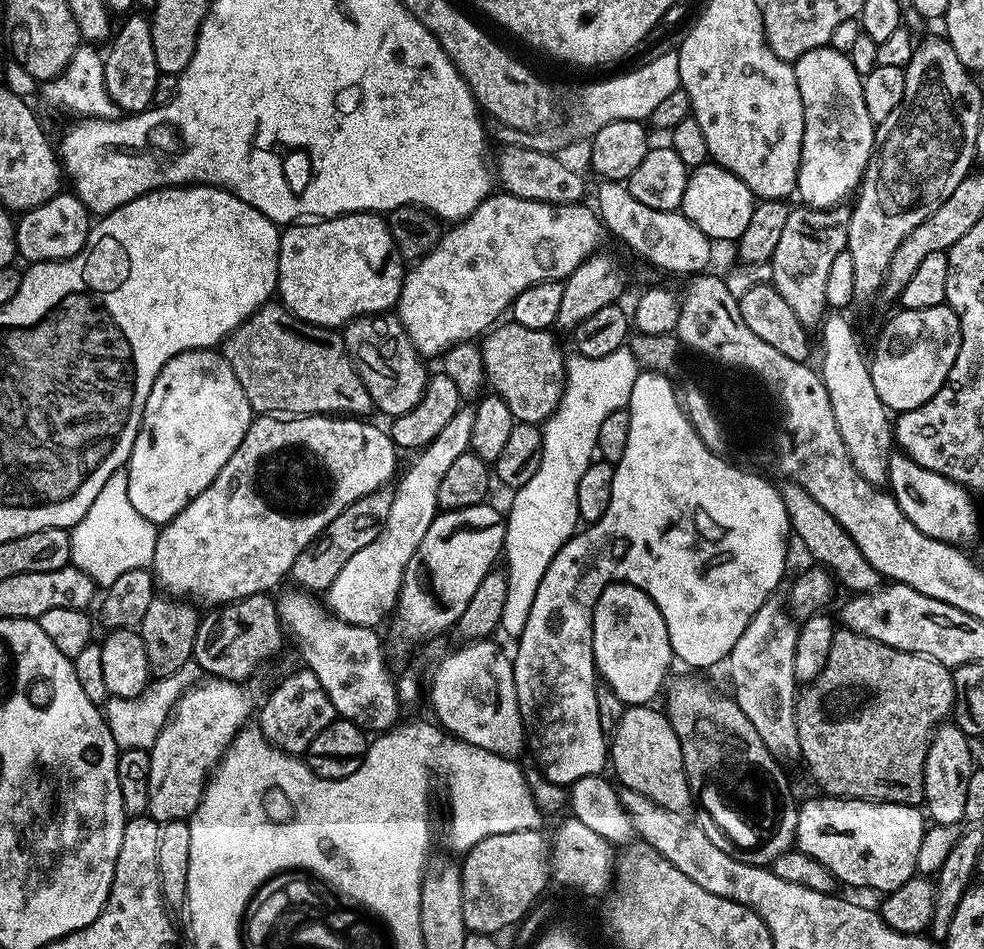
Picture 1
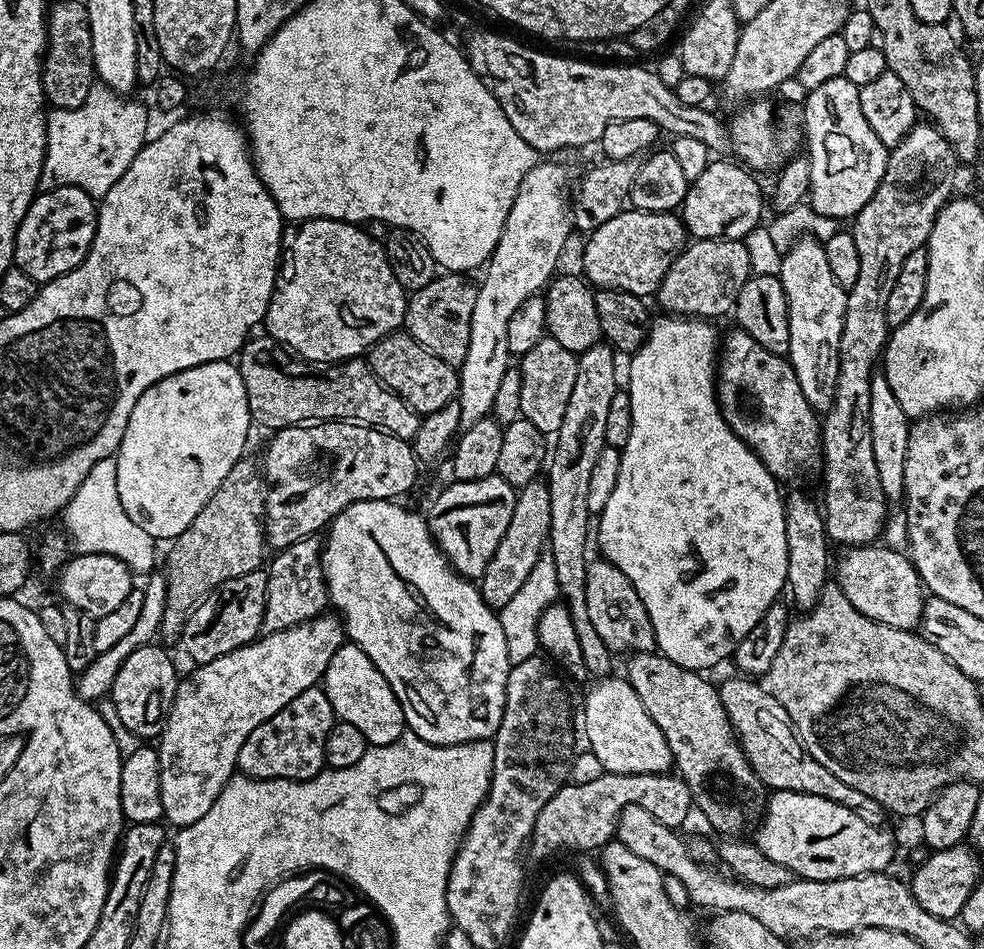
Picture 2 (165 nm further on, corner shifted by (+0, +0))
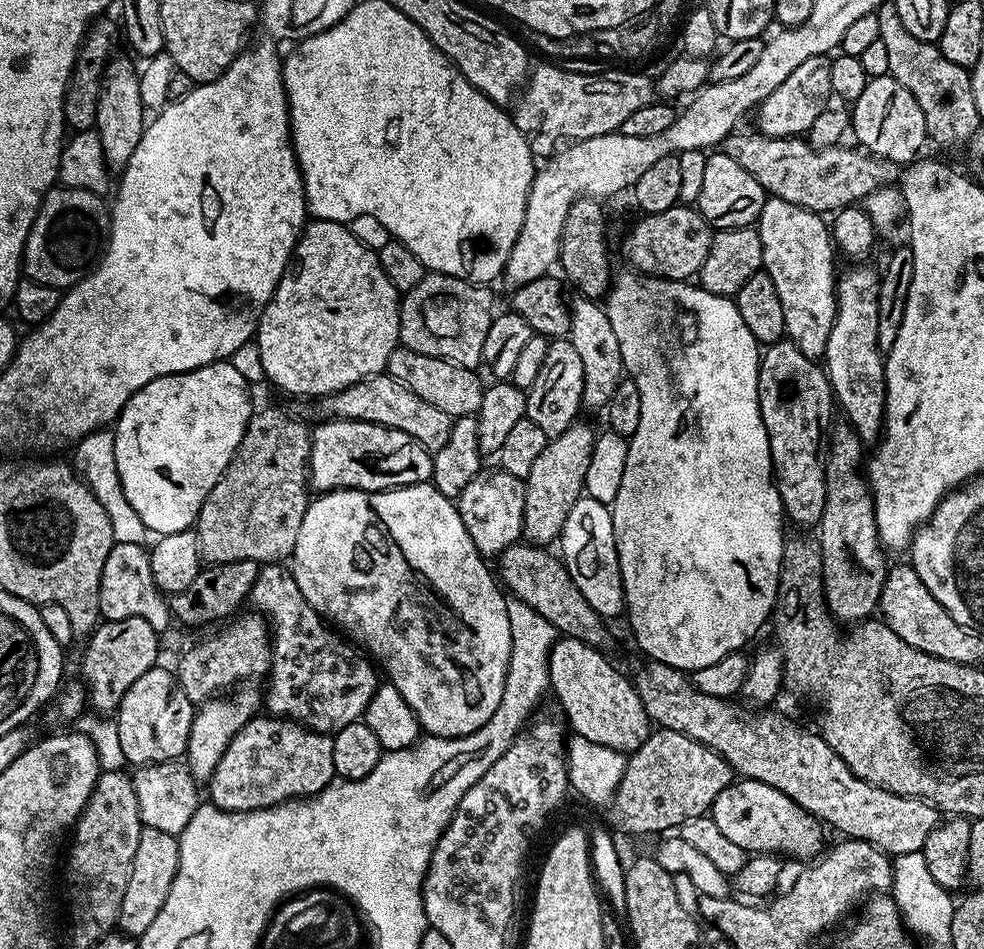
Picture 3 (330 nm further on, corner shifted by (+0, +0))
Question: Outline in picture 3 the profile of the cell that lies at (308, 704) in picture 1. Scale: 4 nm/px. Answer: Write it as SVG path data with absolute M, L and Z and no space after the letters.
M260 714L253 718L246 726L242 726L242 730L238 730L238 734L234 734L230 746L226 746L226 754L222 754L222 758L218 758L218 766L214 766L214 774L206 781L206 792L208 788L209 794L212 795L209 796L211 803L217 804L222 810L227 812L249 812L259 808L273 808L275 804L283 804L285 800L293 798L319 796L320 791L335 779L337 779L337 774L334 770L334 746L332 745L331 735L315 732L313 728L305 728L303 724L298 724L294 720L285 720L271 714Z

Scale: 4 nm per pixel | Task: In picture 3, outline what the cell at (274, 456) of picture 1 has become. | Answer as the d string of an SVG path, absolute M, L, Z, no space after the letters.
M325 419L324 424L320 424L317 428L311 429L312 433L312 449L310 450L310 458L308 459L308 478L311 487L317 493L338 492L342 488L356 488L359 492L384 492L387 488L405 488L407 484L426 484L432 479L432 453L427 452L425 448L414 438L410 438L410 434L402 434L402 430L394 430L393 428L383 428L381 424L371 424L370 422L362 422L361 420L333 420Z

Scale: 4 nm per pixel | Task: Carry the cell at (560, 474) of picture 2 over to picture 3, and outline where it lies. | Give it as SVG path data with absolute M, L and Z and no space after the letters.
M573 295L570 300L570 330L567 340L574 346L578 359L582 362L582 405L585 409L607 409L610 394L618 387L618 382L625 379L622 349L614 335L614 326L610 326L607 307L590 297Z

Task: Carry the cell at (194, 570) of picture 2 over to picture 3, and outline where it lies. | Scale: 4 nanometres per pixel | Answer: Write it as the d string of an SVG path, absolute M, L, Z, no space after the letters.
M280 408L253 411L234 458L230 458L222 478L218 478L214 490L210 490L196 516L194 531L198 538L200 559L205 565L252 560L263 566L284 562L291 557L298 542L298 530L302 530L302 518L310 503L308 459L311 449L312 433L309 425L304 425L298 417Z

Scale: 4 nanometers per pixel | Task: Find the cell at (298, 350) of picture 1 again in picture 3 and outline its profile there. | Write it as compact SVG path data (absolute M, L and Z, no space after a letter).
M381 374L371 376L346 390L338 390L334 394L323 397L319 401L321 417L333 420L361 420L371 424L381 424L383 428L402 430L402 434L410 434L425 448L427 452L437 452L446 446L446 438L450 438L450 430L454 417L446 414L446 410L438 410L438 406L418 398L414 390L402 386L392 376Z

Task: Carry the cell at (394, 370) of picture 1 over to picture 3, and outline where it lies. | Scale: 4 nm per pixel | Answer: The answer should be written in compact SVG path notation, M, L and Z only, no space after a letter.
M398 346L390 354L386 372L398 382L402 382L402 386L414 390L418 398L438 406L438 410L446 410L446 414L454 418L475 416L476 411L482 406L482 394L486 384L476 377L477 373L471 368L463 368L448 360L430 358L426 354L418 354L414 350Z

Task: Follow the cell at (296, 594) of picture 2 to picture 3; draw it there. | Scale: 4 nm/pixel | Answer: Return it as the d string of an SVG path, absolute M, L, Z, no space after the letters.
M248 610L245 616L242 615L237 615L227 623L224 626L226 628L221 627L218 630L221 632L216 633L209 640L186 649L181 654L180 661L174 665L176 680L193 706L202 705L207 700L219 697L235 689L241 682L251 681L248 680L251 676L263 677L271 669L272 638L267 619L252 610Z

